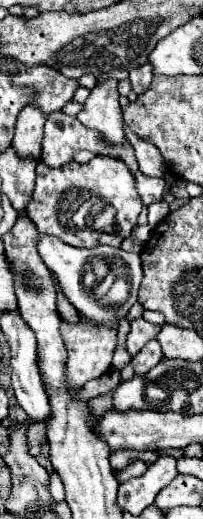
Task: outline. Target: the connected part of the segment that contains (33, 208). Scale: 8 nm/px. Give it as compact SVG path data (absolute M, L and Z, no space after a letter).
M93 157L89 163L67 163L59 169L37 165L37 183L33 197L27 205L29 219L37 225L39 233L55 235L73 247L119 247L137 225L143 209L141 197L135 191L133 175L121 159Z

